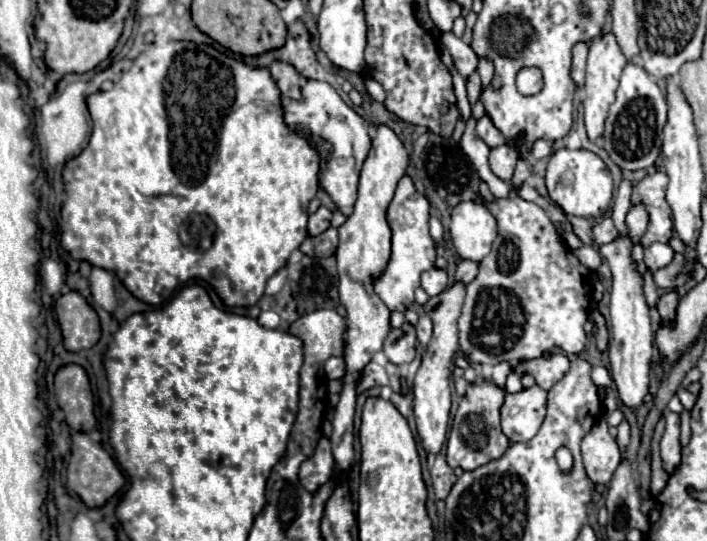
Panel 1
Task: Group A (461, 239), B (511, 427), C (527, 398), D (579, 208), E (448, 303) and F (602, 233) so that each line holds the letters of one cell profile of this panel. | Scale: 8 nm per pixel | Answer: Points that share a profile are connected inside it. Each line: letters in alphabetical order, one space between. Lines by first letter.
A
B C
D
E
F

